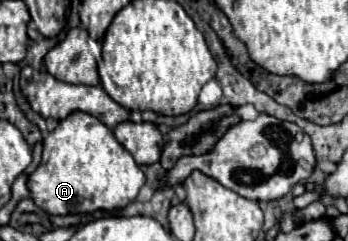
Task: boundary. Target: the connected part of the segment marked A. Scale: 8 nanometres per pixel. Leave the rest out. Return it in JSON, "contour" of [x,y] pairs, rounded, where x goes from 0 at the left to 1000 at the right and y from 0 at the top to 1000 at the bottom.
{"contour":[[[204,469],[124,577],[118,685],[83,726],[78,776],[106,859],[147,892],[353,867],[388,834],[417,726],[325,552],[250,469]]]}

